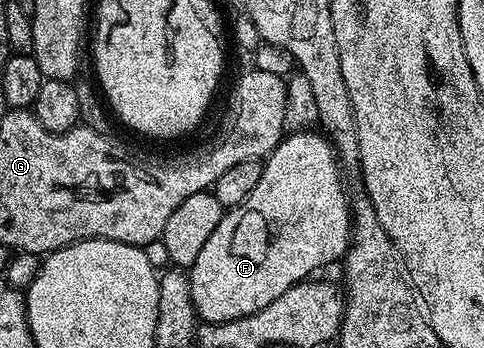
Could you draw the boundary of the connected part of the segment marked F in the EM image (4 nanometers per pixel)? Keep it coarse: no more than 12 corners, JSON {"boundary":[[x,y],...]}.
{"boundary":[[285,135],[192,264],[209,324],[270,306],[352,242],[328,137]]}

